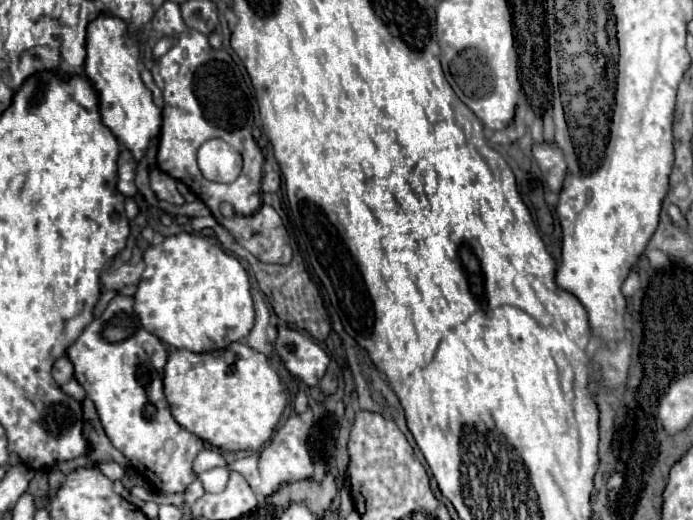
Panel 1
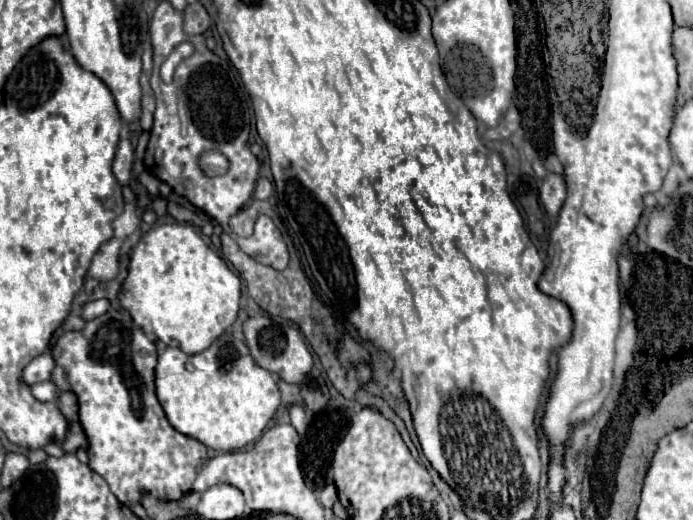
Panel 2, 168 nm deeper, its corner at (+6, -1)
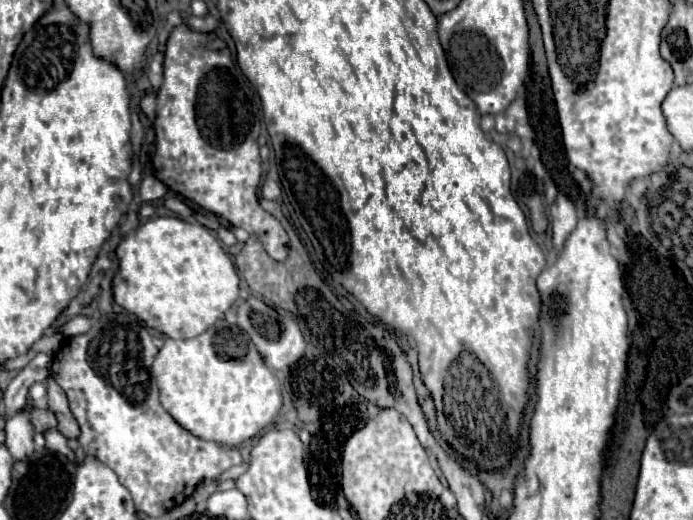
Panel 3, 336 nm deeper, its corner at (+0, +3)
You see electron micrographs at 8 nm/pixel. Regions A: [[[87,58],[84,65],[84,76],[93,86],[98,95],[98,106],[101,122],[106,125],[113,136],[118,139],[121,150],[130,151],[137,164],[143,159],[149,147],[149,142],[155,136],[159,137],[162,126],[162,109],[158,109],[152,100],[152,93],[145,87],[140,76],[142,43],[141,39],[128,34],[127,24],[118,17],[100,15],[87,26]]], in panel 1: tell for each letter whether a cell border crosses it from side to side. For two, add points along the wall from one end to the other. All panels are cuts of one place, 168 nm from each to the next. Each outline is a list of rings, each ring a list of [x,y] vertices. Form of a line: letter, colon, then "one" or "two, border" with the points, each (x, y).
A: one

